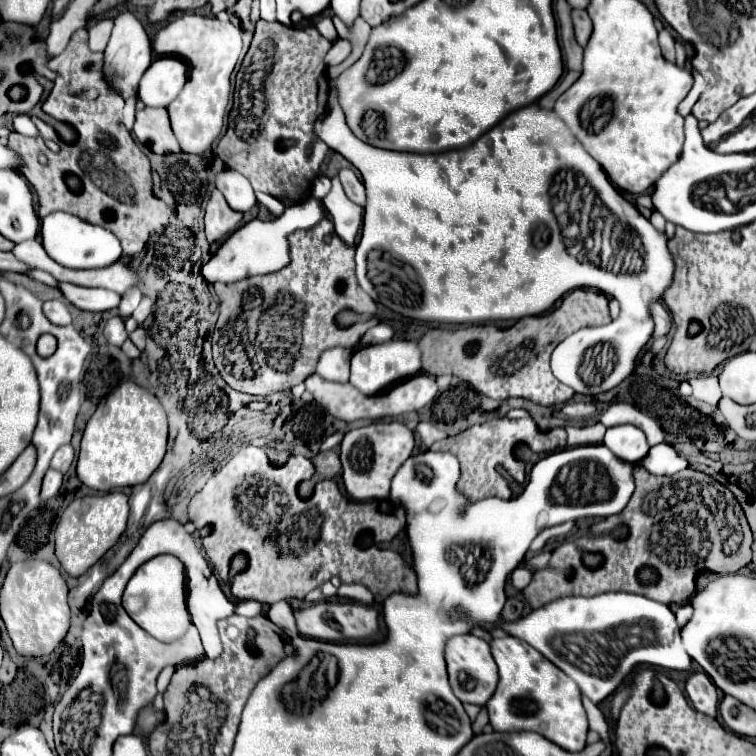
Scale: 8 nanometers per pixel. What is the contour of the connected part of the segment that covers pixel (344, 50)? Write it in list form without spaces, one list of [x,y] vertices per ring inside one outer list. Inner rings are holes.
[[[335,40],[333,46],[331,46],[331,50],[325,56],[327,66],[335,66],[335,64],[343,62],[349,56],[349,52],[351,52],[351,44],[347,40]]]

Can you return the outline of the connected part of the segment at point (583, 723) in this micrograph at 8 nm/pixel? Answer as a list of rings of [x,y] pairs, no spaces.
[[[495,638],[491,640],[491,652],[499,666],[499,686],[487,702],[493,730],[531,730],[555,742],[563,750],[581,752],[587,738],[587,714],[581,702],[579,686],[541,652],[519,638]]]

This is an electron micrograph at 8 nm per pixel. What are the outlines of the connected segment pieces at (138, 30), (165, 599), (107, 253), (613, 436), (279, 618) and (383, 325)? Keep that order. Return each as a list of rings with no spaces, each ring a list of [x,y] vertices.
[[[129,10],[119,12],[115,18],[111,40],[105,48],[105,76],[107,76],[107,80],[111,80],[111,84],[121,92],[123,98],[129,98],[131,94],[135,94],[139,78],[149,68],[149,64],[151,64],[151,42],[149,42],[147,32],[143,30],[141,22]]]
[[[155,556],[147,560],[147,564],[139,566],[125,588],[123,608],[145,632],[149,632],[159,642],[169,644],[181,638],[191,624],[191,616],[187,612],[187,602],[185,602],[183,562],[175,556]]]
[[[51,212],[45,218],[41,218],[41,238],[47,254],[67,268],[107,268],[121,258],[121,244],[113,232],[89,224],[67,212]]]
[[[619,424],[615,428],[607,428],[603,444],[621,460],[627,462],[641,462],[649,452],[649,444],[645,440],[643,430],[631,424]]]
[[[281,600],[281,602],[275,602],[269,612],[267,612],[269,620],[273,624],[277,624],[289,638],[293,638],[297,634],[297,626],[295,626],[295,618],[293,618],[293,612],[291,612],[291,606]]]
[[[381,321],[377,326],[373,326],[371,330],[367,330],[363,334],[363,338],[359,340],[359,346],[369,346],[369,344],[379,344],[379,342],[387,342],[393,336],[393,328],[388,322]]]

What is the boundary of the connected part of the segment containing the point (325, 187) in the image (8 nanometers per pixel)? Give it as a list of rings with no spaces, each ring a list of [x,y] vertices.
[[[317,176],[317,178],[313,180],[313,184],[311,184],[311,194],[313,194],[315,198],[323,200],[323,196],[329,192],[329,188],[331,188],[331,180],[329,180],[327,176]]]

